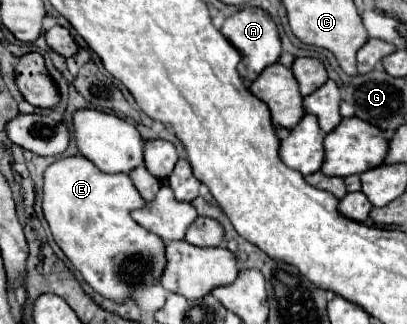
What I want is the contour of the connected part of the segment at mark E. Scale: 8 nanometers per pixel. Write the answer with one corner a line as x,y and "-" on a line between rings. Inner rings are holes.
75,155
55,161
47,167
43,175
43,213
51,227
55,243
73,263
73,267
83,275
83,279
105,299
113,303
125,303
131,299
133,289
139,285
159,283
165,271
165,241
131,219
133,209
141,209
145,199
135,191
133,181
125,173
103,173
87,157

